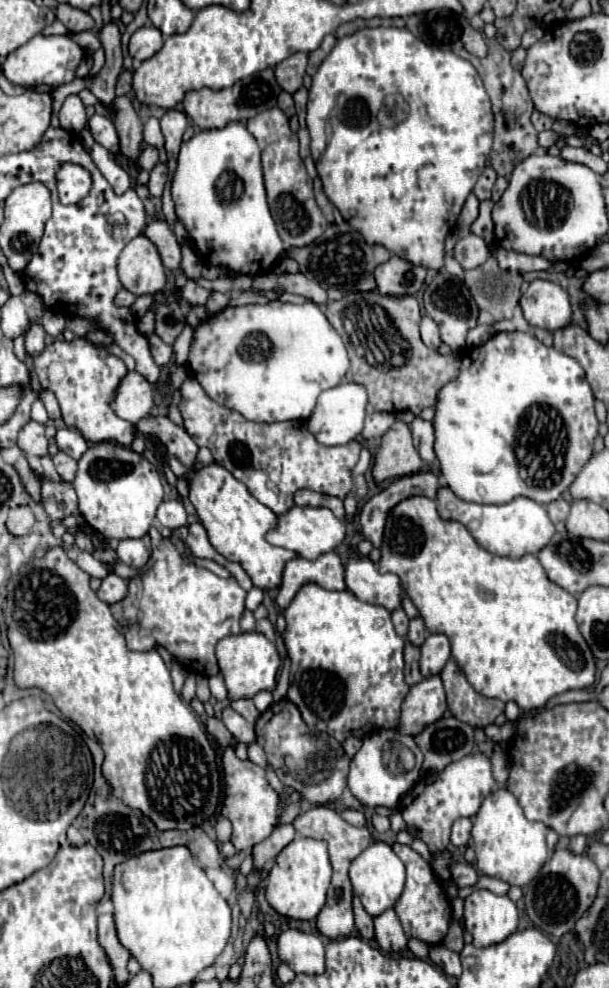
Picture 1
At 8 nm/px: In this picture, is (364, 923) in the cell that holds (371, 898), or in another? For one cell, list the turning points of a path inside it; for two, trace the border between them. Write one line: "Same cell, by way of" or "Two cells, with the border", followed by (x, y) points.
Two cells, with the border (353, 896), (358, 896), (368, 915), (373, 918)

